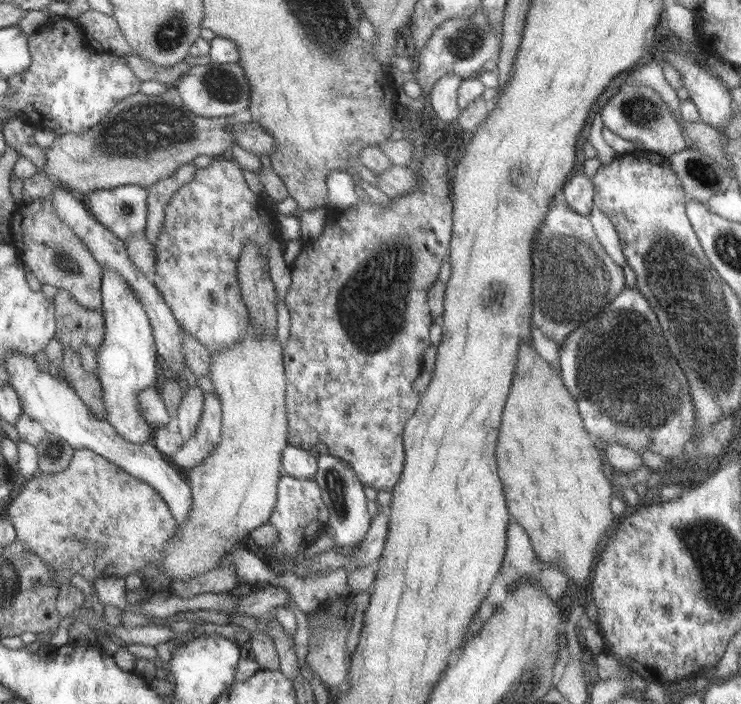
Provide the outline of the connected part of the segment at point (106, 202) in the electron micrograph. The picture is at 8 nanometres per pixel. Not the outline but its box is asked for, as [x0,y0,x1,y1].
[83,185,147,241]

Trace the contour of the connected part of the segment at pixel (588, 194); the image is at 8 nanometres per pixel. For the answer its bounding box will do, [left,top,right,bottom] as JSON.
[564,174,595,215]

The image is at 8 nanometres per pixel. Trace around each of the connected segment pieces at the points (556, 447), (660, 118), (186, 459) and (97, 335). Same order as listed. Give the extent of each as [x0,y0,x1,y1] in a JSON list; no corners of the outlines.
[[495,342,614,589],[600,84,686,158],[172,393,223,470],[54,289,106,350]]

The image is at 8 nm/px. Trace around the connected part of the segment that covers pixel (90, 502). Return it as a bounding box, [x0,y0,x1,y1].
[5,449,179,584]

